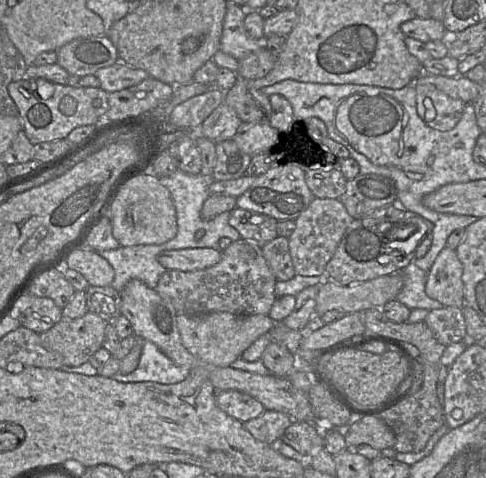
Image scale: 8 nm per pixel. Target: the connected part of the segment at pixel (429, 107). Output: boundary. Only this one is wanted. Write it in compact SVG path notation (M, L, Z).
M422 74L414 80L413 85L416 90L417 113L426 125L439 131L453 129L462 117L466 103L424 82Z

